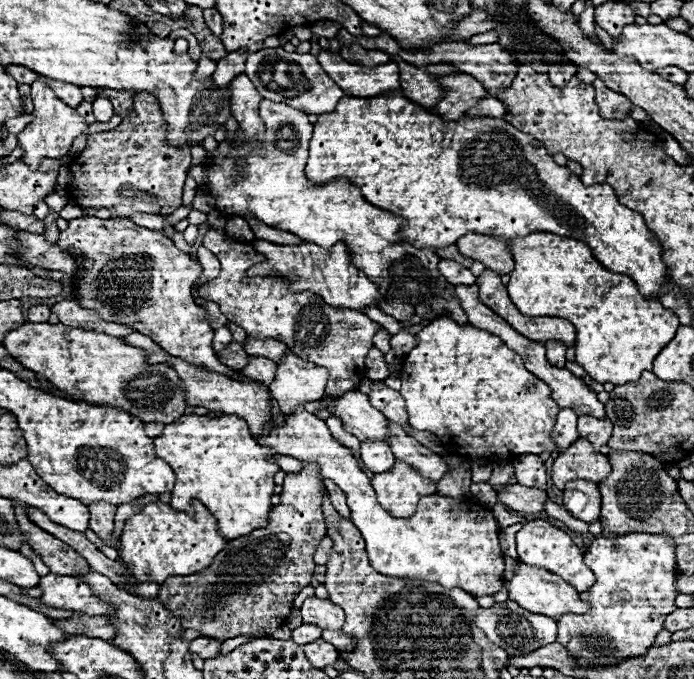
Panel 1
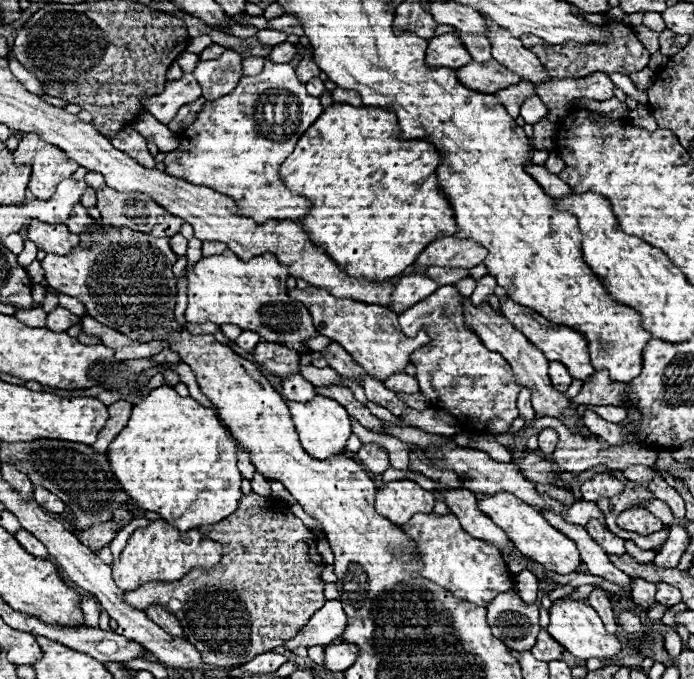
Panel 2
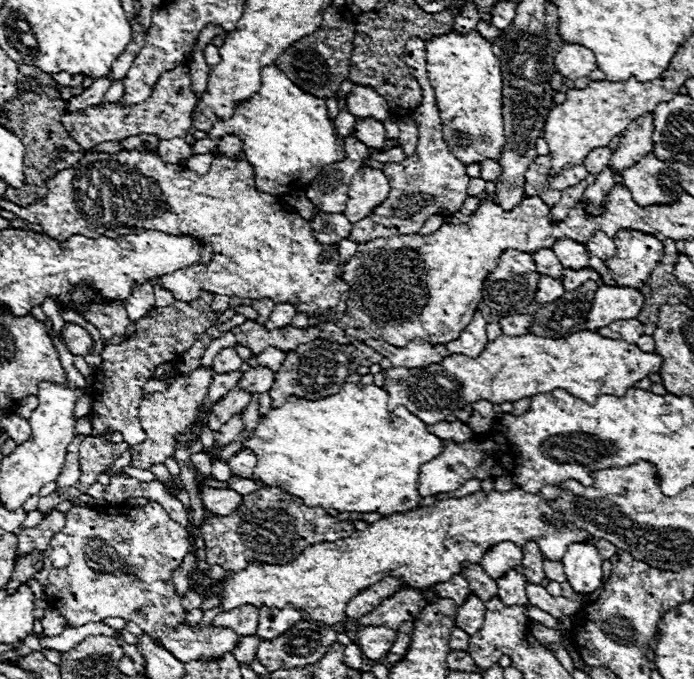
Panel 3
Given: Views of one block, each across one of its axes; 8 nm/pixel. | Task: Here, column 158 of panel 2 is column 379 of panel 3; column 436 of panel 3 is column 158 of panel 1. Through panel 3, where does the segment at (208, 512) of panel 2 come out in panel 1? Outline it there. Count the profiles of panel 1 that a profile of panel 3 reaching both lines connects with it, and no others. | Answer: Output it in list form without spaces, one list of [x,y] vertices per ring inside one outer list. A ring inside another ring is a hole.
[[[184,414],[168,424],[162,436],[154,438],[154,450],[176,474],[170,502],[174,510],[184,512],[188,500],[200,500],[216,516],[218,530],[228,540],[248,536],[268,526],[274,474],[280,470],[280,466],[268,458],[278,454],[268,446],[256,444],[244,420],[234,414],[218,418]]]

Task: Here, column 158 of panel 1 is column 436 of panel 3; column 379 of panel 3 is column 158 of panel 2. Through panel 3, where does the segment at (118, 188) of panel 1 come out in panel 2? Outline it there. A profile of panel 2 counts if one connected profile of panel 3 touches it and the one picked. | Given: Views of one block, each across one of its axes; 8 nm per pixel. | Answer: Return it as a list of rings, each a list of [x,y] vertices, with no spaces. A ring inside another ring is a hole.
[[[104,186],[102,190],[96,192],[96,198],[98,198],[98,210],[100,210],[104,226],[130,228],[130,230],[144,232],[154,238],[170,238],[176,232],[180,232],[180,224],[184,224],[184,220],[180,220],[178,216],[172,216],[170,212],[164,212],[164,208],[160,208],[154,200],[148,200],[148,196],[140,196],[140,192],[136,192],[136,194],[134,192],[116,192],[116,190]]]

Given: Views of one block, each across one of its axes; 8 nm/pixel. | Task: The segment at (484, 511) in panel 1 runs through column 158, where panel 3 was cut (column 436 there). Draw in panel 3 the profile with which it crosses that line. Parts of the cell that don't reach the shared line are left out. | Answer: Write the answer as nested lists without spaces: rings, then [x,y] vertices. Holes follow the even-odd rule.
[[[366,340],[366,346],[374,348],[376,352],[380,352],[382,356],[386,356],[392,366],[396,368],[424,368],[428,364],[436,364],[440,362],[440,354],[426,344],[424,340],[412,340],[406,348],[396,348],[388,342],[380,342],[380,340]]]

